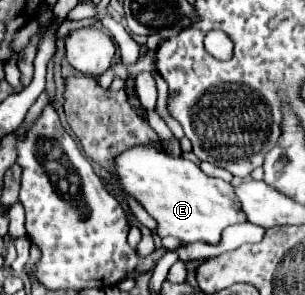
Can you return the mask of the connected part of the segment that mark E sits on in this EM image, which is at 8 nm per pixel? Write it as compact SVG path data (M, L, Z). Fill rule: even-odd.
M153 142L133 146L119 154L113 162L113 176L117 186L127 196L135 198L157 222L155 234L159 238L173 236L183 242L219 242L227 226L245 222L245 214L231 198L233 186L229 182L203 174L197 164L185 158L173 158Z

